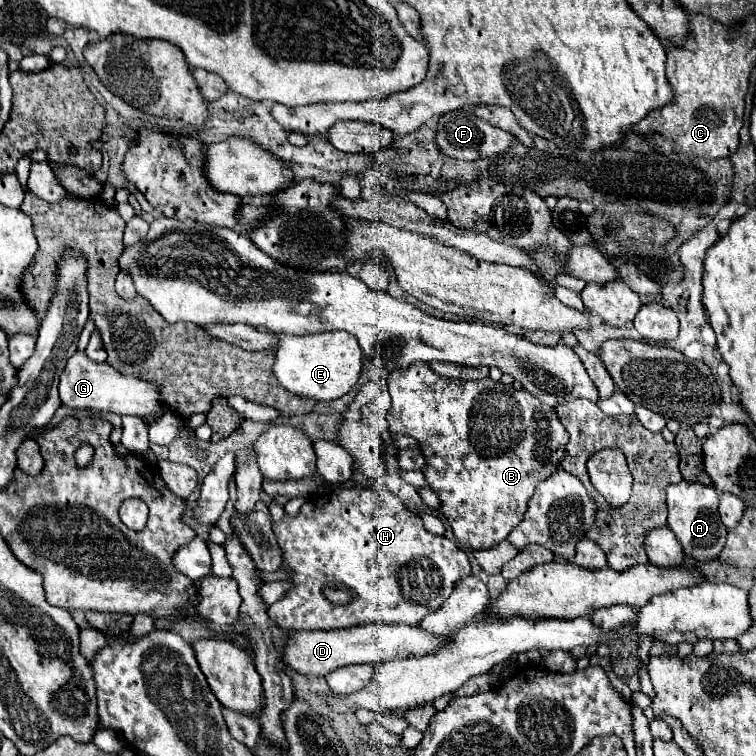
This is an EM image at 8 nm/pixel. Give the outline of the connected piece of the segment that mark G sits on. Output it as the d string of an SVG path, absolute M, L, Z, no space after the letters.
M84 352L74 354L68 362L66 368L60 376L60 402L62 406L68 406L72 410L86 410L90 414L98 412L98 414L134 414L140 418L158 418L162 416L166 410L160 402L160 394L158 394L158 386L154 382L144 382L140 378L132 378L132 376L122 376L118 370L112 370L112 366L104 364L96 364L92 360L88 360L88 356Z

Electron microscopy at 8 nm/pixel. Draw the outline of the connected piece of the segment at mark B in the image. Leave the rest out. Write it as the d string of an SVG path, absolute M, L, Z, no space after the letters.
M416 362L412 366L408 366L406 370L396 370L390 374L388 378L388 388L390 388L390 396L392 396L392 408L388 414L388 428L392 434L402 434L402 436L412 436L418 442L418 450L426 460L426 466L422 468L424 480L426 484L436 492L438 500L440 500L440 516L444 516L448 520L448 524L454 530L454 536L458 540L460 546L472 548L472 550L480 550L480 548L490 548L490 546L498 546L500 542L504 542L508 538L508 534L516 528L516 524L520 522L520 518L524 518L526 510L528 510L528 500L532 498L536 486L544 480L550 478L562 458L566 456L566 444L568 444L568 432L562 426L562 422L558 420L558 414L554 412L554 408L544 406L542 402L538 402L528 390L516 390L514 386L508 386L504 382L494 382L492 378L482 378L482 380L450 380L444 376L438 376L428 362Z

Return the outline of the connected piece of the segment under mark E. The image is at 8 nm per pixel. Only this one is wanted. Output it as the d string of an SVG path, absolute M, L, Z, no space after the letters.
M342 330L294 336L294 334L276 334L278 352L274 362L274 376L278 382L298 396L308 396L316 400L336 400L352 390L360 378L362 354L356 338L344 334Z

